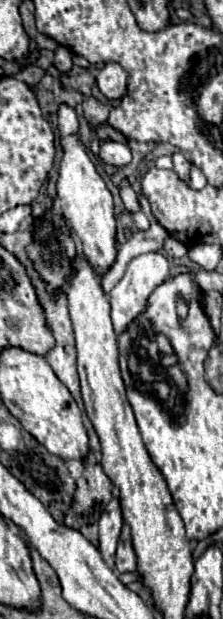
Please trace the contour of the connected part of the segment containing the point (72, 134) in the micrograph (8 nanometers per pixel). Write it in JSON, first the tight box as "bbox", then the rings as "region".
{"bbox":[56,103,116,273],"region":[[[66,103],[58,105],[58,133],[60,133],[60,145],[64,151],[64,155],[60,159],[58,181],[56,181],[62,215],[66,217],[66,221],[70,221],[70,227],[78,235],[86,259],[90,261],[94,271],[100,273],[100,271],[106,271],[108,267],[112,267],[116,261],[116,221],[114,221],[112,195],[110,195],[104,179],[96,171],[94,163],[90,161],[86,147],[80,141],[76,111]]]}

